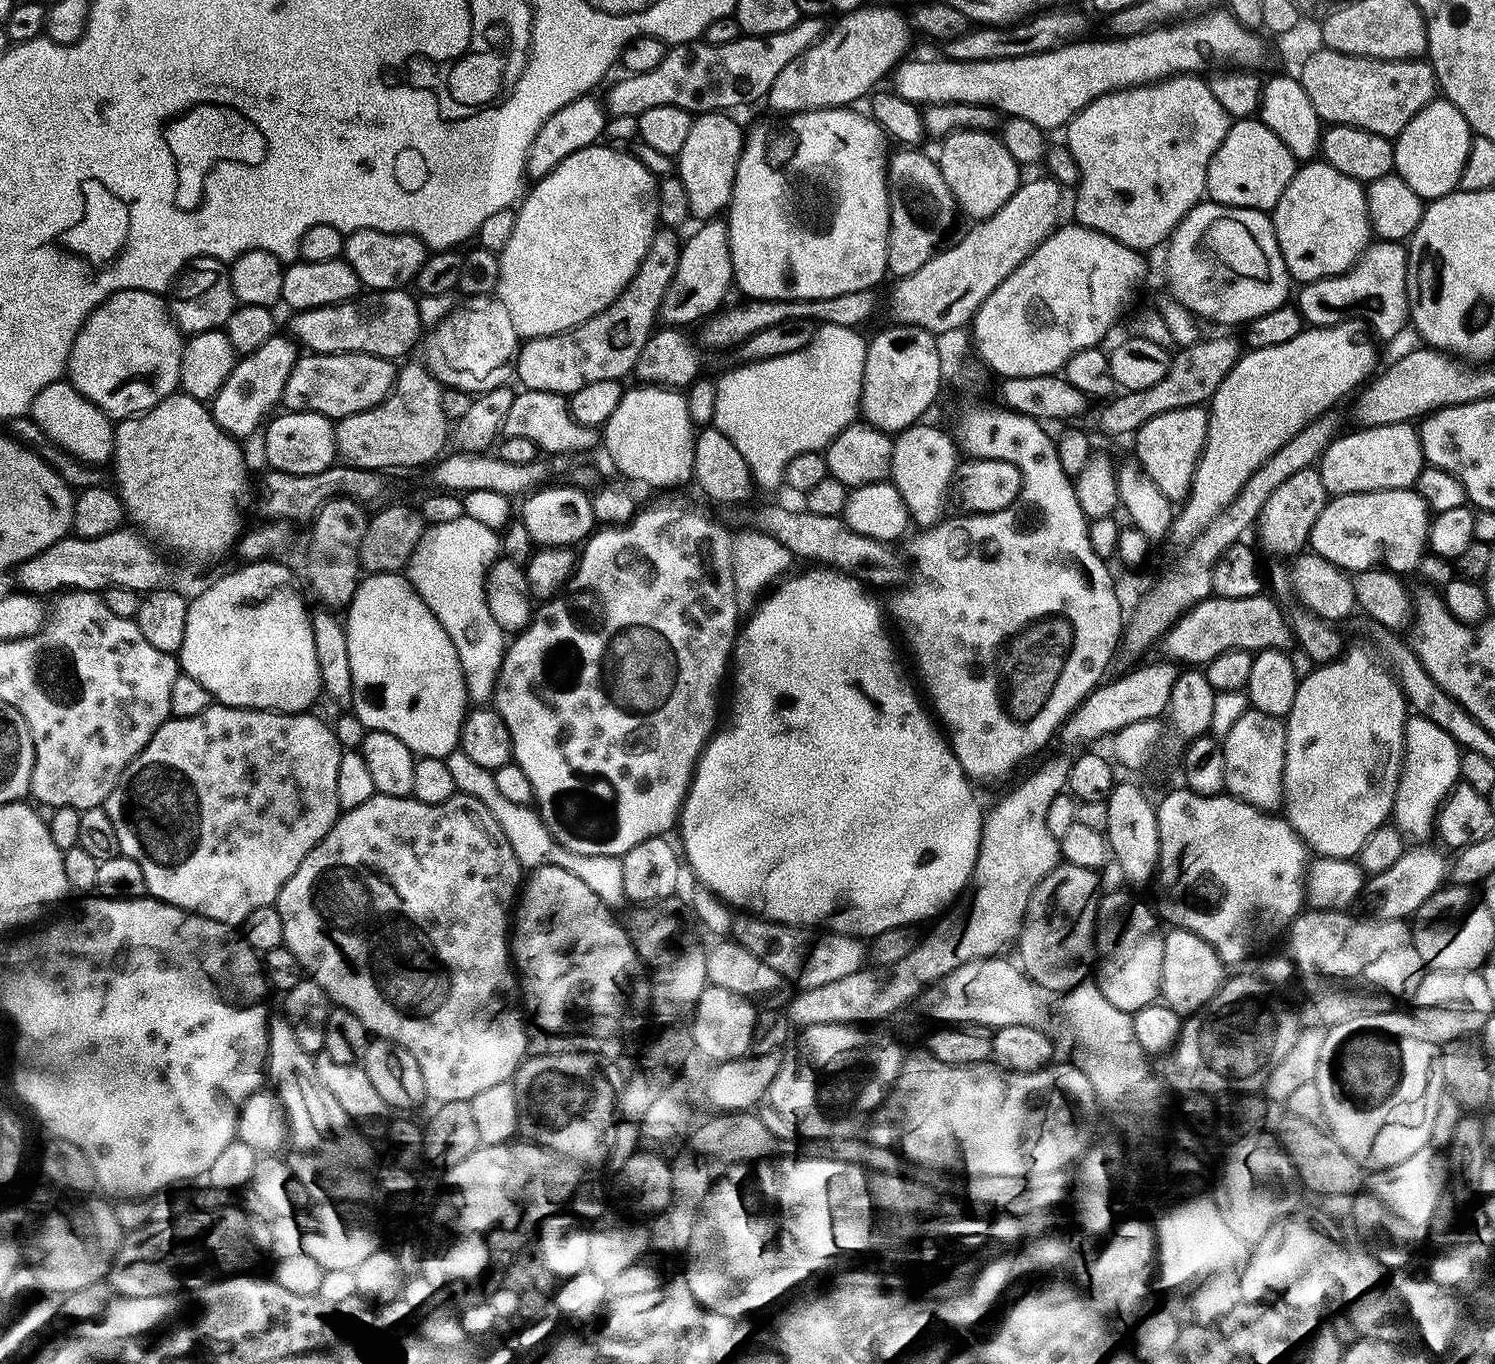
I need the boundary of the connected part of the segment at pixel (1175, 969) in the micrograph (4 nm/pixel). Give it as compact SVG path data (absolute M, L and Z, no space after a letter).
M1172 928L1164 932L1164 953L1162 954L1162 986L1160 994L1163 1003L1170 1006L1182 1018L1187 1018L1205 1008L1220 991L1226 979L1226 966L1218 954L1198 934L1185 928Z

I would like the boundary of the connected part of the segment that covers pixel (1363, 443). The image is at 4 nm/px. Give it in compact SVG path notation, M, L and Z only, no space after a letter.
M1411 423L1387 424L1355 431L1348 432L1345 436L1337 435L1328 449L1320 455L1318 471L1322 486L1326 486L1332 496L1412 488L1415 485L1426 461L1420 445L1420 433Z

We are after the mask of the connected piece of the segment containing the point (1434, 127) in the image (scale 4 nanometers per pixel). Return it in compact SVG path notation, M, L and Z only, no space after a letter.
M1437 98L1427 104L1407 126L1395 137L1396 149L1395 175L1403 178L1420 195L1420 199L1431 202L1439 196L1449 196L1457 191L1462 178L1462 166L1470 154L1473 138L1472 127L1462 118L1462 110L1450 101Z

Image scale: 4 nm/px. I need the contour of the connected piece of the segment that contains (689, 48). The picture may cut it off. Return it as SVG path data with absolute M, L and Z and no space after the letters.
M803 17L790 30L782 30L782 34L769 36L745 36L726 42L725 45L710 45L705 42L689 42L669 47L665 51L662 62L654 66L654 70L634 72L621 75L617 84L608 88L608 93L602 96L602 103L609 117L614 116L641 116L646 110L654 110L654 106L678 106L682 110L693 114L706 112L722 112L740 108L751 100L767 97L774 78L778 78L787 65L798 58L803 51L815 44L826 31L826 24L821 17Z

